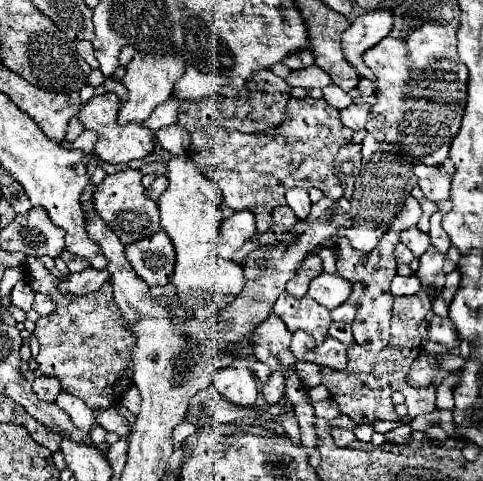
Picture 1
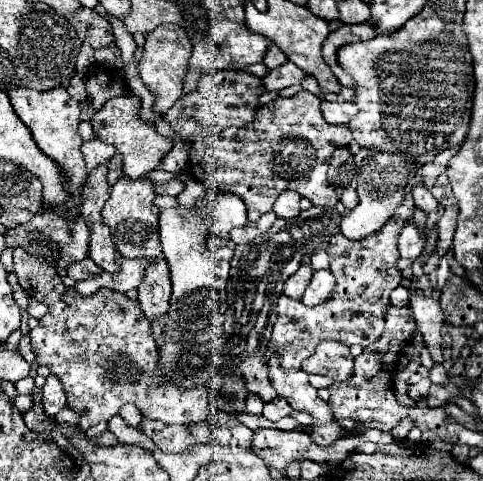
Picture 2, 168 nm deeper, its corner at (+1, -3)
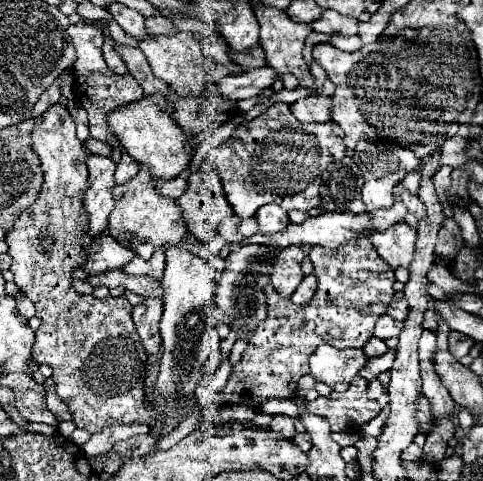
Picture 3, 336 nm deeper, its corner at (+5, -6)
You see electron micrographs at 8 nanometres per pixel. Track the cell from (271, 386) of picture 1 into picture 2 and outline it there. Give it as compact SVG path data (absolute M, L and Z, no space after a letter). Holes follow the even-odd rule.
M275 398L263 406L263 416L269 420L281 420L283 416L291 414L291 406L285 398Z

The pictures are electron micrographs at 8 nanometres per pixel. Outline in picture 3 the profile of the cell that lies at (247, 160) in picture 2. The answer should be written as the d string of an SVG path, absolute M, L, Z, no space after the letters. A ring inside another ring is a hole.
M275 103L265 113L255 117L253 121L247 121L241 127L237 127L233 137L229 141L225 141L221 147L211 149L203 163L213 163L213 169L217 171L217 175L223 181L227 201L233 207L235 215L241 219L253 217L255 211L267 203L277 203L285 211L291 211L291 209L309 211L321 203L319 185L321 185L321 173L325 171L327 163L341 161L345 157L343 137L345 137L345 133L337 123L327 123L327 133L319 133L319 135L305 133L303 123L299 123L295 119L289 105Z

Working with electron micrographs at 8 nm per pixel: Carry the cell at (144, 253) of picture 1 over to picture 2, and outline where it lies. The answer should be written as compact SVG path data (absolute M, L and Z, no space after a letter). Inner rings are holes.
M163 256L151 260L149 268L145 268L145 276L137 290L139 290L137 298L139 306L149 320L167 312L171 298L171 278L169 278L167 260Z

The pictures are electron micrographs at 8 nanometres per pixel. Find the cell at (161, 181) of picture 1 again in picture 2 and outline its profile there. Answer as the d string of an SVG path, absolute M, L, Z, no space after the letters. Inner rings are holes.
M171 180L171 182L163 182L163 184L155 184L155 194L177 196L183 188L185 188L185 184L181 180Z

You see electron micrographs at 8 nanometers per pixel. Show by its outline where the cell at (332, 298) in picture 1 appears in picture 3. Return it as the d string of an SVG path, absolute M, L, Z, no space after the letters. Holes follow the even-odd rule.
M307 275L301 285L297 287L297 291L291 295L291 301L297 303L297 305L303 305L303 303L309 303L311 297L315 295L315 289L317 289L317 277L315 275Z

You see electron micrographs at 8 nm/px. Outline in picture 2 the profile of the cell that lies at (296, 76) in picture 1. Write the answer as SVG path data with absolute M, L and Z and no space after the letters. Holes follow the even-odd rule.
M287 62L275 70L269 70L269 74L263 78L263 84L267 90L283 90L287 86L293 84L301 84L305 80L305 72L301 72L301 68L297 68L293 62Z

